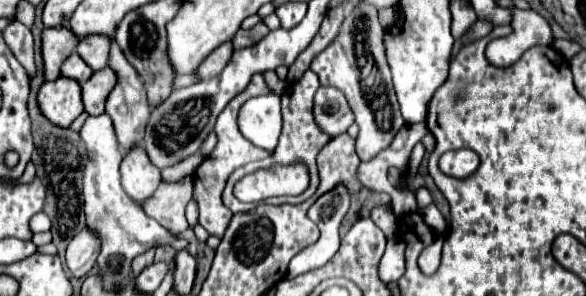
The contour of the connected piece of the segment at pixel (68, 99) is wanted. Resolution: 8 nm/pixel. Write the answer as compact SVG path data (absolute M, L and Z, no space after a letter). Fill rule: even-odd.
M59 76L53 82L45 82L37 94L41 112L59 126L71 126L71 122L83 112L81 84Z

